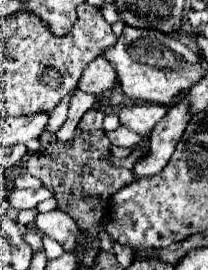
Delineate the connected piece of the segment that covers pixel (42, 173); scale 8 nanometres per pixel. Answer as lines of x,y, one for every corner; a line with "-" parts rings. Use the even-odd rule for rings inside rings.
89,109
77,129
71,141
57,141
53,133
43,133
39,137
41,147
37,153
33,153
27,161
27,173
31,173
33,177
41,179
43,185
47,189
51,189
57,207
65,213
69,213
79,227
83,229
91,229
91,227
99,227
95,225
101,219
101,209
103,203
121,187
129,185
135,181
133,173
129,169
111,169
101,157
109,155
109,139
103,131
103,113

